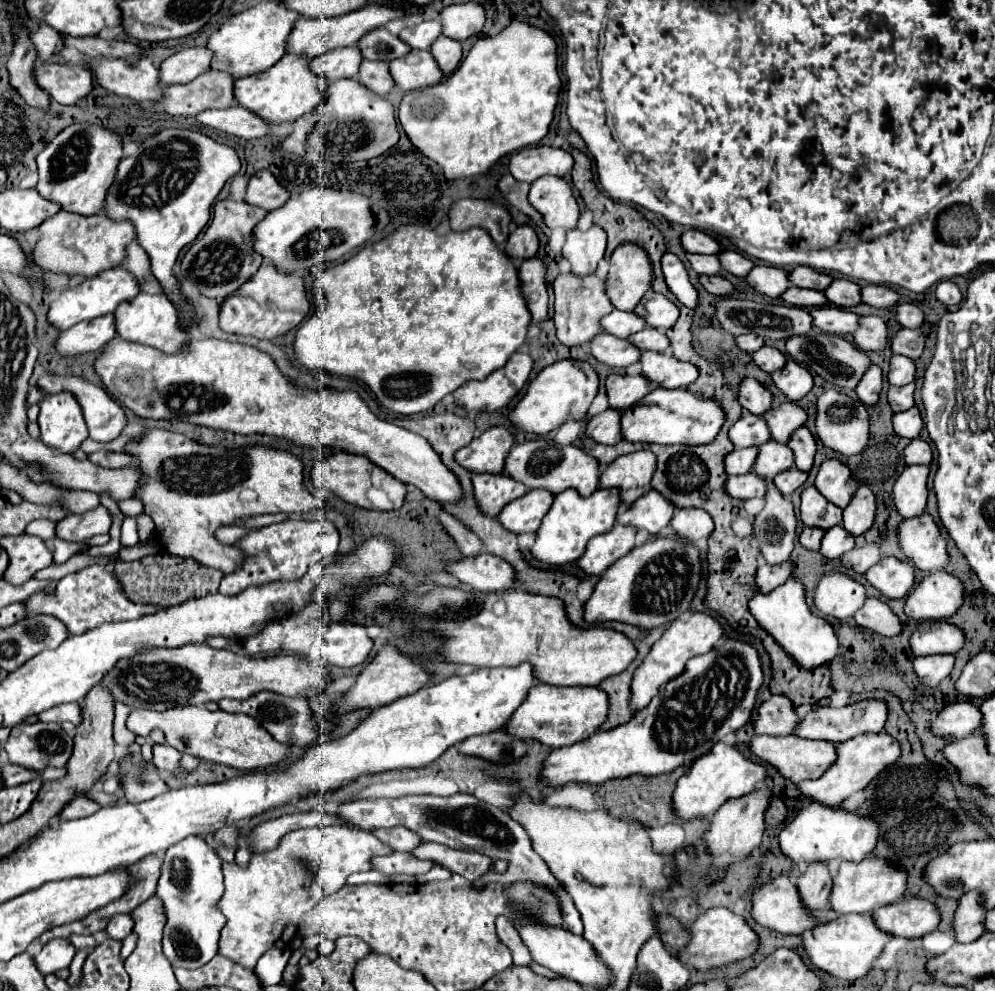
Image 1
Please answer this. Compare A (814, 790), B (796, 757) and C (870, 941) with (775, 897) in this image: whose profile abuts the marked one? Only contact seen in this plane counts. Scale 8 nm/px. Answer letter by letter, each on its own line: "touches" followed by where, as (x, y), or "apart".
A: apart
B: apart
C: touches (813, 927)

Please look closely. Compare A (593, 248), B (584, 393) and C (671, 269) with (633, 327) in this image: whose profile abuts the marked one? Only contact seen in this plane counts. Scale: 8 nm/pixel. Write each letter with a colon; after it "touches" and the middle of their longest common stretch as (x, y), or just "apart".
A: apart
B: apart
C: apart

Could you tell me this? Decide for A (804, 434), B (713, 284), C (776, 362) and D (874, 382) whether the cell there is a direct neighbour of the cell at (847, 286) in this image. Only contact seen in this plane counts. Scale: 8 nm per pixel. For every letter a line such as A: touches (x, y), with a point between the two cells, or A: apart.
A: apart
B: apart
C: apart
D: apart

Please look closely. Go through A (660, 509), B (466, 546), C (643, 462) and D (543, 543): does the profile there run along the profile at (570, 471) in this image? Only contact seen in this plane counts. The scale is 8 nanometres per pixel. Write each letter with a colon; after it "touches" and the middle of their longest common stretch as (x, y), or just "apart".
A: apart
B: apart
C: touches (599, 477)
D: touches (578, 491)

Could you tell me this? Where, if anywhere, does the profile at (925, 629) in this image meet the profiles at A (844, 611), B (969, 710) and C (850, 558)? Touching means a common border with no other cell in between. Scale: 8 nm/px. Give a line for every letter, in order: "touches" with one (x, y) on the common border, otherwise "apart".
A: apart
B: apart
C: apart

